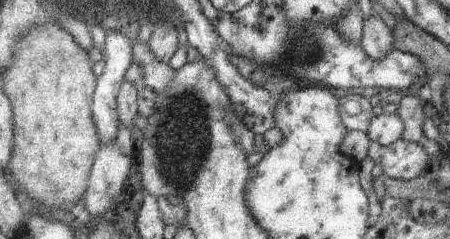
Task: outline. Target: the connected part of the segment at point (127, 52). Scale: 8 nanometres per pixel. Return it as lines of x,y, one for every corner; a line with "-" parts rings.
113,29
106,35
103,47
104,55
104,71
98,77
98,85
96,88
96,96
93,101
93,115
96,118
97,131
100,134
100,145
103,143
111,143
117,139
117,129
119,129
118,105
117,97
119,91
123,87
123,81
126,81
127,71
133,65
134,59
134,43
123,35
119,30

